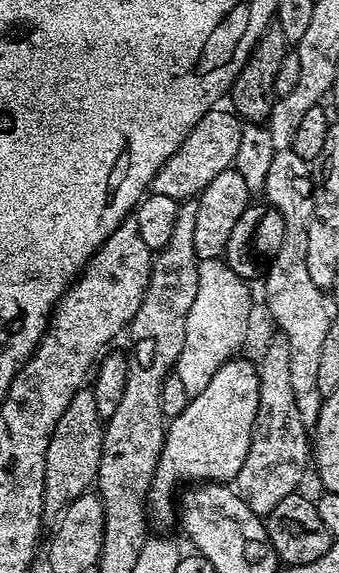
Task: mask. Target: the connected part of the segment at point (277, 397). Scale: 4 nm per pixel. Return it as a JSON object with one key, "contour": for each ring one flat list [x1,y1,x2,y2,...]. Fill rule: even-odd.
{"contour":[[283,342,271,344,263,352,263,357,257,360,259,370,259,405,257,406,257,418,253,426,253,434,249,442,249,454,245,454,245,462,241,470,235,475,233,487,238,492,241,502,253,510,253,514,267,517,278,506,281,498,289,498,289,494,300,491,299,483,303,480,307,468,309,472,309,457,313,448,309,443,309,429,301,422,297,412,296,399,293,394,292,375,289,368,290,350]]}

